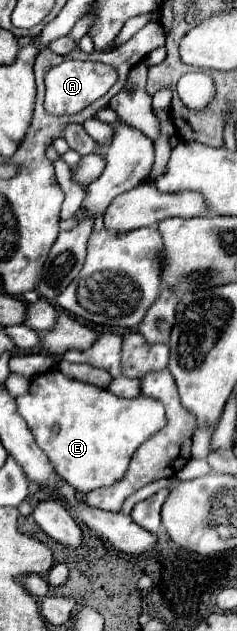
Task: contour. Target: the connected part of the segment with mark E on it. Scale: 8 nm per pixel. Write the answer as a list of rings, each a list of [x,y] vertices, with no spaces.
[[[49,370],[45,374],[39,374],[33,378],[31,388],[27,394],[19,396],[19,406],[77,406],[77,424],[67,418],[67,422],[61,422],[61,432],[53,434],[53,426],[49,422],[43,422],[41,426],[35,422],[31,430],[35,436],[35,442],[47,452],[55,472],[71,484],[77,492],[87,494],[101,486],[113,486],[123,478],[127,472],[127,466],[135,454],[135,450],[153,434],[157,434],[165,424],[165,410],[163,404],[155,398],[137,396],[131,400],[119,398],[111,394],[109,390],[83,384],[79,380],[63,376],[59,370]]]

